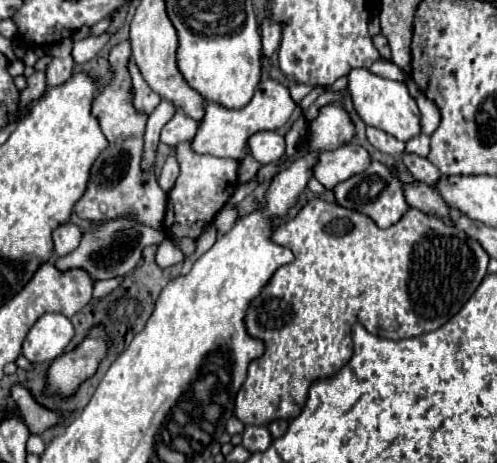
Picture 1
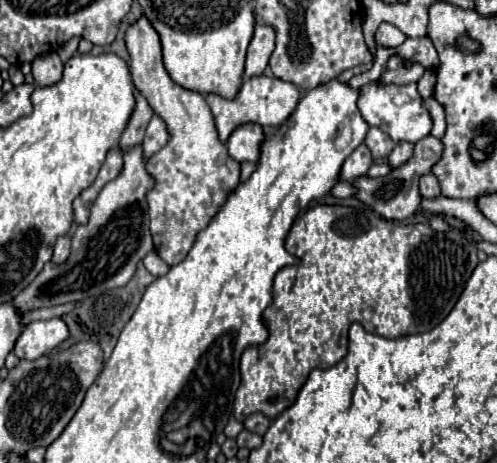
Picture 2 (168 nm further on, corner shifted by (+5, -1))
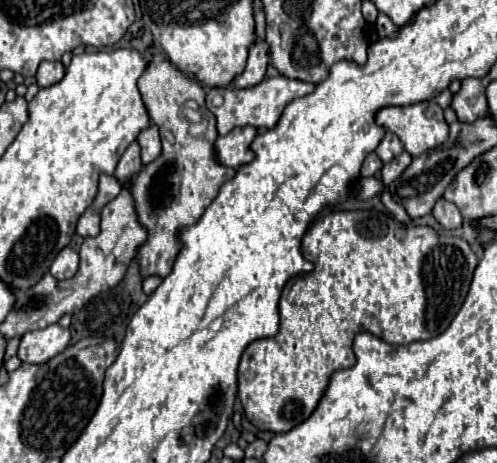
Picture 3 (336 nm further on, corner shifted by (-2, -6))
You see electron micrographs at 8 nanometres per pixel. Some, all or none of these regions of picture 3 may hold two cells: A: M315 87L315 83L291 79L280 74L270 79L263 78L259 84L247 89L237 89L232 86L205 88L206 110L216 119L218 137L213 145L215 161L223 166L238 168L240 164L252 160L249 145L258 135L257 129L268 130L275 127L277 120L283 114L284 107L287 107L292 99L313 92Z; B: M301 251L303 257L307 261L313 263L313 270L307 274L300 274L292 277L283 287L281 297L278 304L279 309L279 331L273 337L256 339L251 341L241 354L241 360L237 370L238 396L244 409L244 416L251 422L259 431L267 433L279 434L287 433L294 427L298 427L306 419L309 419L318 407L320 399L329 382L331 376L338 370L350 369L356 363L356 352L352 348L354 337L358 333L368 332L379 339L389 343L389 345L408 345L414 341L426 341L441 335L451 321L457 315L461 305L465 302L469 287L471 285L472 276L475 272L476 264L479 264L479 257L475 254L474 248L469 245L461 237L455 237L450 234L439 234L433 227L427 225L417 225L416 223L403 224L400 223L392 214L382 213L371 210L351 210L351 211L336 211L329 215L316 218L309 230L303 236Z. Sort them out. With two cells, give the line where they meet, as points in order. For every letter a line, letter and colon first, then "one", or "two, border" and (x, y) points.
A: two, border (256, 130), (253, 126), (241, 125), (235, 126), (225, 134), (218, 136)
B: one

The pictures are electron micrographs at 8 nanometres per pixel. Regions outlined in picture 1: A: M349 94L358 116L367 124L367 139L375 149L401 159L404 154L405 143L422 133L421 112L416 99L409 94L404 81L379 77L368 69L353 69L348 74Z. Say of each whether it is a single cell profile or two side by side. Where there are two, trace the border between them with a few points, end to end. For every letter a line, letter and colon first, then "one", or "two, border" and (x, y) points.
A: two, border (367, 126), (375, 126), (389, 132), (404, 143)

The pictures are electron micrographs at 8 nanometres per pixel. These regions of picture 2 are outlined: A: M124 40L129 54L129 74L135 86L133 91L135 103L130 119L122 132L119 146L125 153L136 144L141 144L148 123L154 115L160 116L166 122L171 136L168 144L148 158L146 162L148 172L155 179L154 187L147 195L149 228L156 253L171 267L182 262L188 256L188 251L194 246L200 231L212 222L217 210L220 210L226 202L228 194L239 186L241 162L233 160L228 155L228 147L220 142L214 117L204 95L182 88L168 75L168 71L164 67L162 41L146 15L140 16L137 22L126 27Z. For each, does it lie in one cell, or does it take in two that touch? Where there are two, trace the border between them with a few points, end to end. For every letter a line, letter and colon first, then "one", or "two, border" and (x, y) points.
A: two, border (135, 89), (139, 91), (155, 114)

